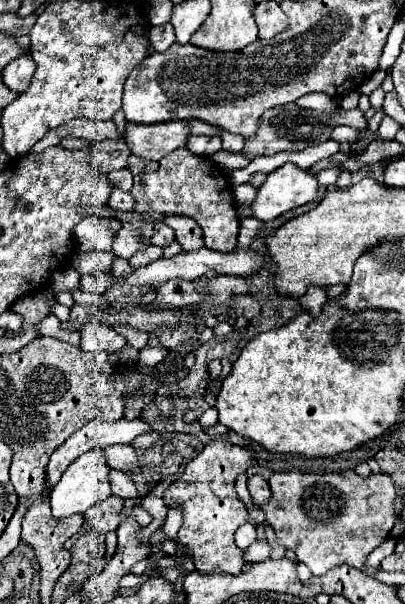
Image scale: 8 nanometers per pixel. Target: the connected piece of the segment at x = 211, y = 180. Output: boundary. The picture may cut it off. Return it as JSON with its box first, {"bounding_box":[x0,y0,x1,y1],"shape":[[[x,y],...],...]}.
{"bounding_box":[131,148,241,252],"shape":[[[187,148],[175,150],[159,160],[159,170],[137,174],[131,194],[135,196],[135,212],[139,214],[187,214],[203,228],[203,242],[211,250],[231,252],[236,247],[241,221],[237,216],[233,184],[225,170],[219,170],[209,158],[195,156]]]}

